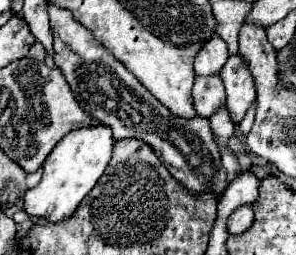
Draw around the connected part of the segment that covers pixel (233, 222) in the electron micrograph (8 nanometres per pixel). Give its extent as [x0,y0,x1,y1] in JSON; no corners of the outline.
[228,205,254,233]

